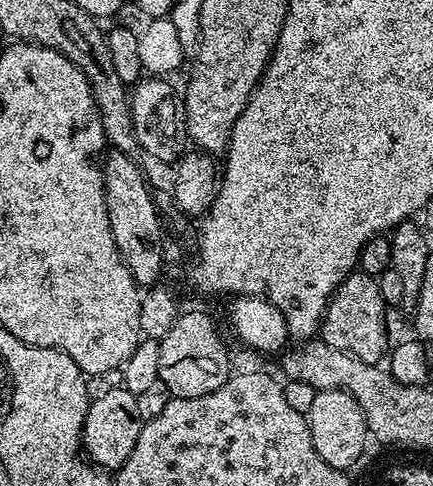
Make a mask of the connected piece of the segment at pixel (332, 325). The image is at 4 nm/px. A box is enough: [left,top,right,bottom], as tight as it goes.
[320,272,388,365]

